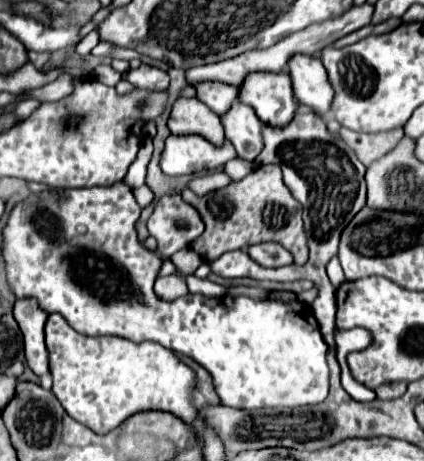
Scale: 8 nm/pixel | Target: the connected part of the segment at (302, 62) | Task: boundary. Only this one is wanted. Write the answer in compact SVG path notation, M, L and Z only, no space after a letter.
M293 56L287 68L291 74L295 98L319 114L327 114L333 100L333 86L327 80L321 60L315 56Z

